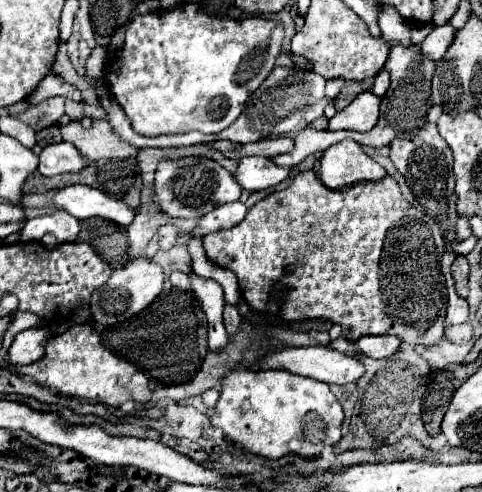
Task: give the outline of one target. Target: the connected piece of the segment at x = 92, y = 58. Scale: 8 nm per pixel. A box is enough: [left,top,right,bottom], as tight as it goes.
[86,46,106,77]

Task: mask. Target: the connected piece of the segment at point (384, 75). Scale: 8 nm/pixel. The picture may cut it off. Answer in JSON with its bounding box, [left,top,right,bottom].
[372,68,390,96]

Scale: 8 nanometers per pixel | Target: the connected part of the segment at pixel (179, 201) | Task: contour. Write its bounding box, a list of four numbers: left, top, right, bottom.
[154,158,242,218]

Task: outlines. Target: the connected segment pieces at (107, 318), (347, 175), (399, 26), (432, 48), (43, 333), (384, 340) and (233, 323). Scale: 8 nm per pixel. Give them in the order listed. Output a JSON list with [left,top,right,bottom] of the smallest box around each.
[[90,258,164,326],[320,140,386,190],[378,8,412,46],[420,24,456,62],[10,328,48,368],[356,336,400,358],[224,304,242,334]]

